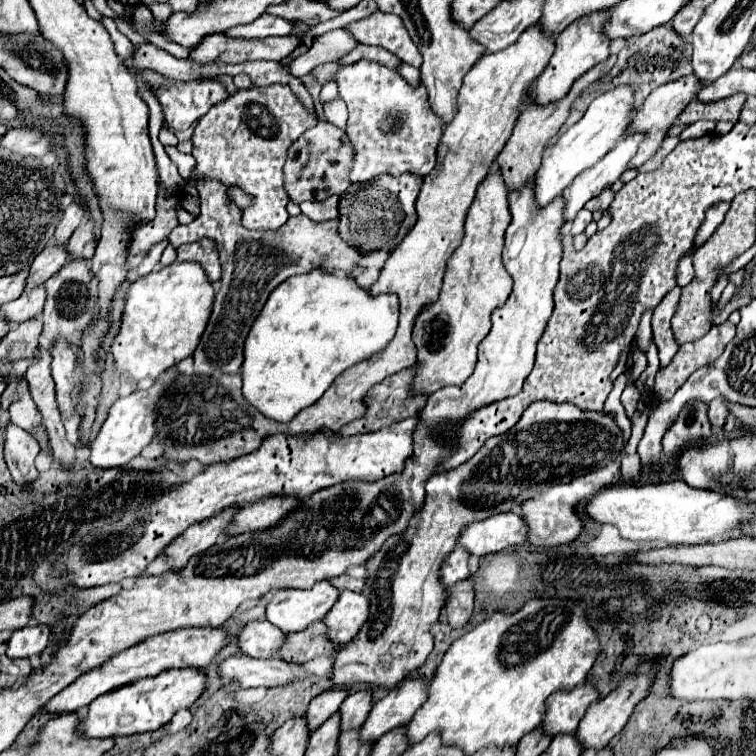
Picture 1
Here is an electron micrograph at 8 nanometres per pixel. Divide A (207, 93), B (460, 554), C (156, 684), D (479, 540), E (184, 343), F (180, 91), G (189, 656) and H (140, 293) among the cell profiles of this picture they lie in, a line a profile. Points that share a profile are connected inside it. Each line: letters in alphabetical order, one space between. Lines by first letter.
A F
B
C
D
E H
G

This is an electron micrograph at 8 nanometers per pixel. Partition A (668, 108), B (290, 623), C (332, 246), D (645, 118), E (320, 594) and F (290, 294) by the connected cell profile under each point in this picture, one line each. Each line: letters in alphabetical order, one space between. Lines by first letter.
A D
B E
C
F

